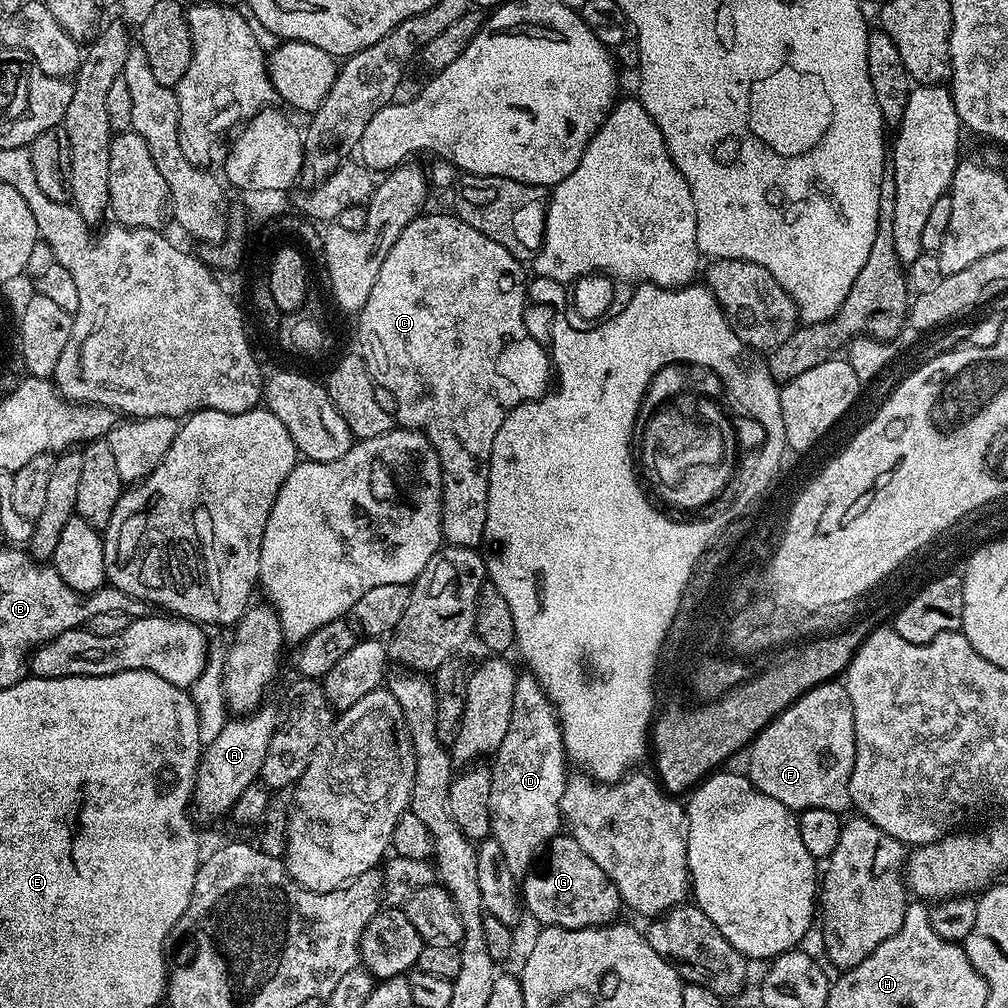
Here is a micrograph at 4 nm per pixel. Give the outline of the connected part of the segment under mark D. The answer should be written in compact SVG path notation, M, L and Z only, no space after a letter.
M531 674L517 675L510 726L506 729L506 738L502 738L502 746L495 750L494 759L496 761L490 764L490 836L498 842L498 846L502 846L502 854L506 857L506 866L510 866L510 874L523 878L537 863L549 842L561 831L560 799L568 777L566 771L564 772L566 753L560 733L560 720L556 717L556 709L548 701L544 687Z

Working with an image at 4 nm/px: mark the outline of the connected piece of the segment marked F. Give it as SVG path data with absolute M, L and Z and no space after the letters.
M843 683L819 684L799 696L757 734L747 756L746 775L755 788L762 790L762 794L770 794L770 798L778 798L793 813L808 808L847 813L852 808L850 774L854 770L856 735L854 710Z

